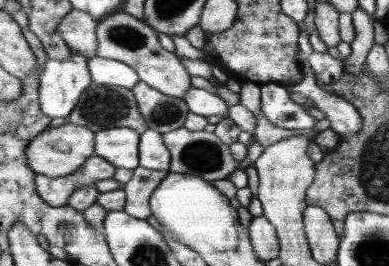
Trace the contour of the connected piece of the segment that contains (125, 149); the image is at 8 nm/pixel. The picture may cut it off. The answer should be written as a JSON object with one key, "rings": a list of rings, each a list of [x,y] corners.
{"rings":[[[118,127],[97,133],[97,155],[118,168],[139,167],[140,134],[131,128]]]}

